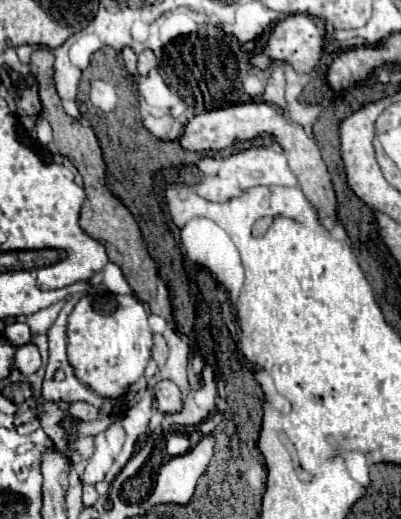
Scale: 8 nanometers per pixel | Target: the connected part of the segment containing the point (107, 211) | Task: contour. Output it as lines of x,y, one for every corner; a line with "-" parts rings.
36,49
30,57
30,71
38,81
40,89
40,101
42,101
42,111
40,117
46,119
52,127
54,141
48,145
50,153
60,153
68,157
74,167
80,171
84,179
84,191
86,191
86,201
80,211
80,227
84,233
88,233
92,239
104,243
110,247
110,261
116,263
122,271
124,277
128,279
134,295
148,303
152,313
162,315
168,323
172,323
172,309
168,303
168,291
164,291
164,283
158,279
158,269
154,259
148,255
148,249
142,241
142,233
138,229
138,223
134,221
132,213
106,189
106,165
102,161
102,151
98,145
98,139
92,131
92,127
82,125
80,121
72,119
70,115
64,113
60,97
54,87
54,55
48,49

